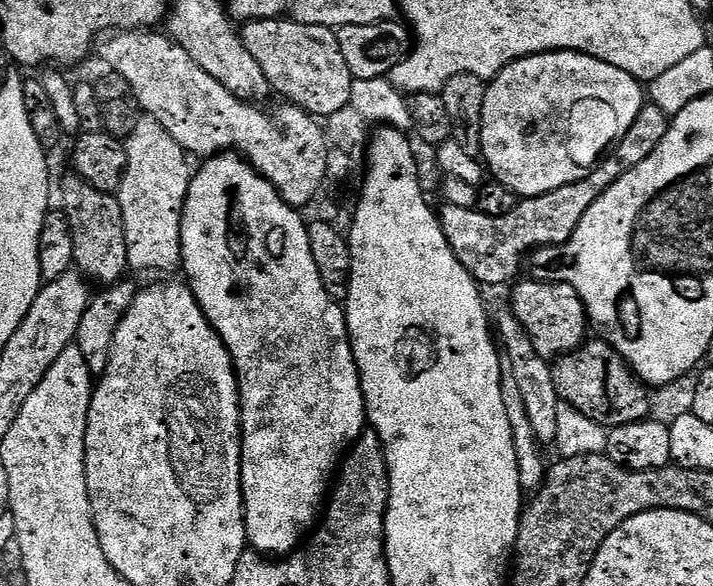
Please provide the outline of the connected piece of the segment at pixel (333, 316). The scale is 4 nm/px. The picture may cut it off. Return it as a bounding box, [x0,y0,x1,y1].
[180,151,366,558]

